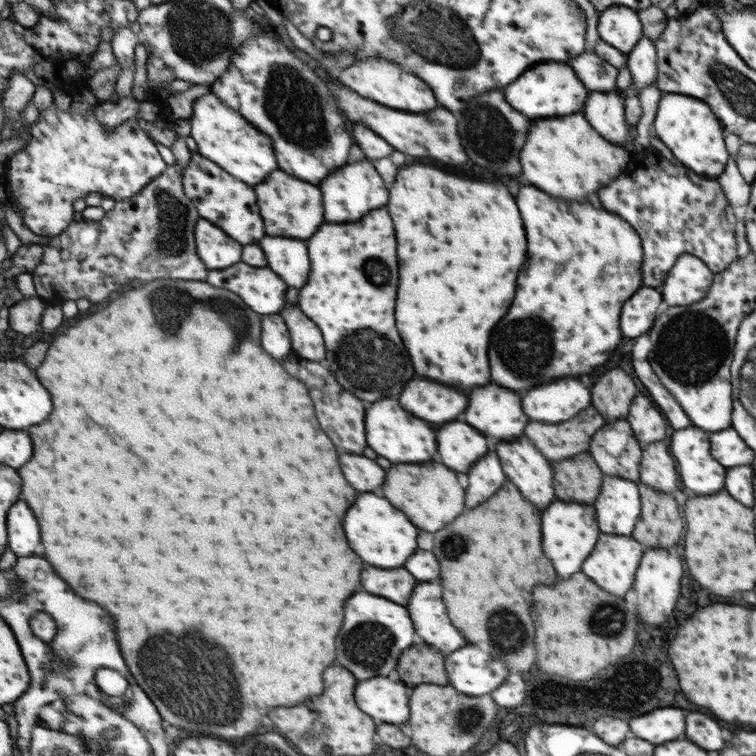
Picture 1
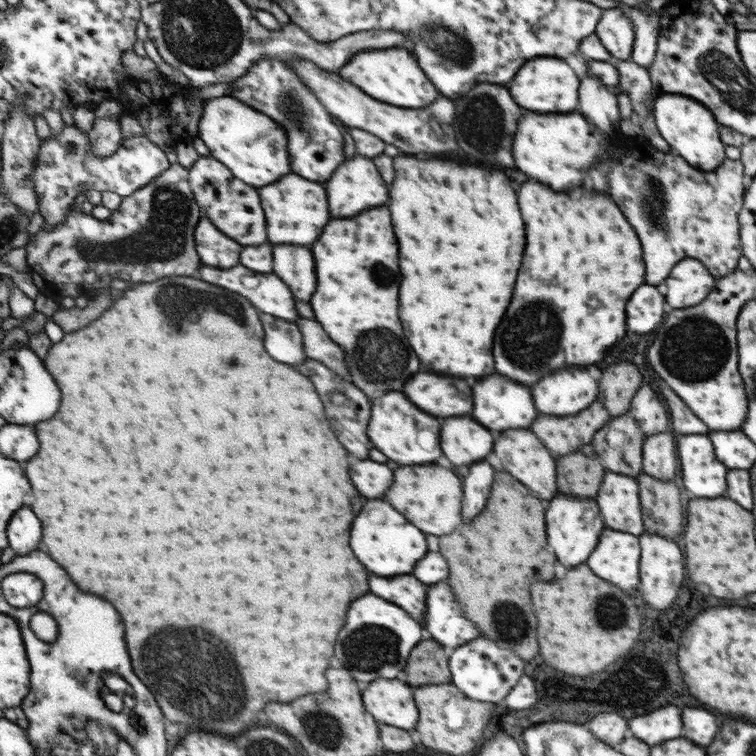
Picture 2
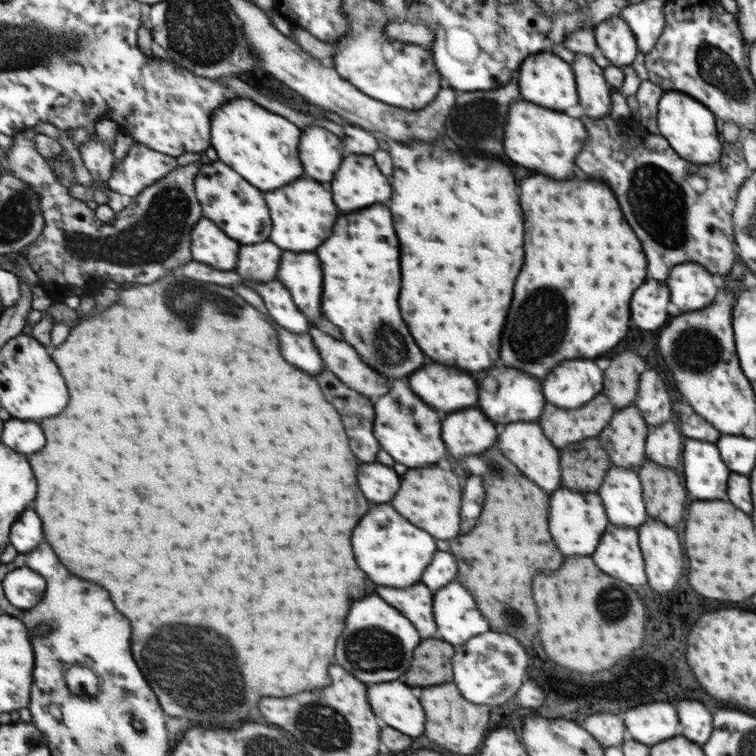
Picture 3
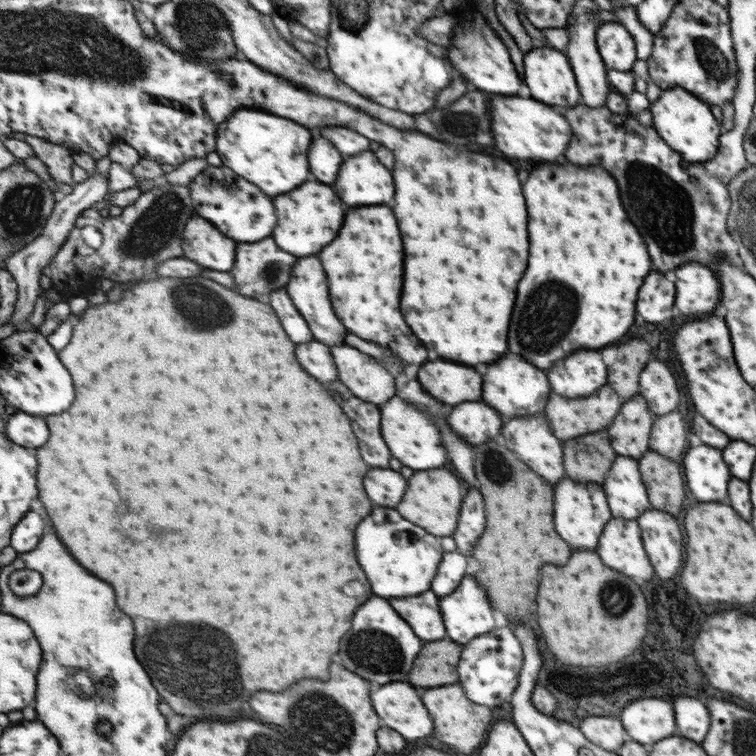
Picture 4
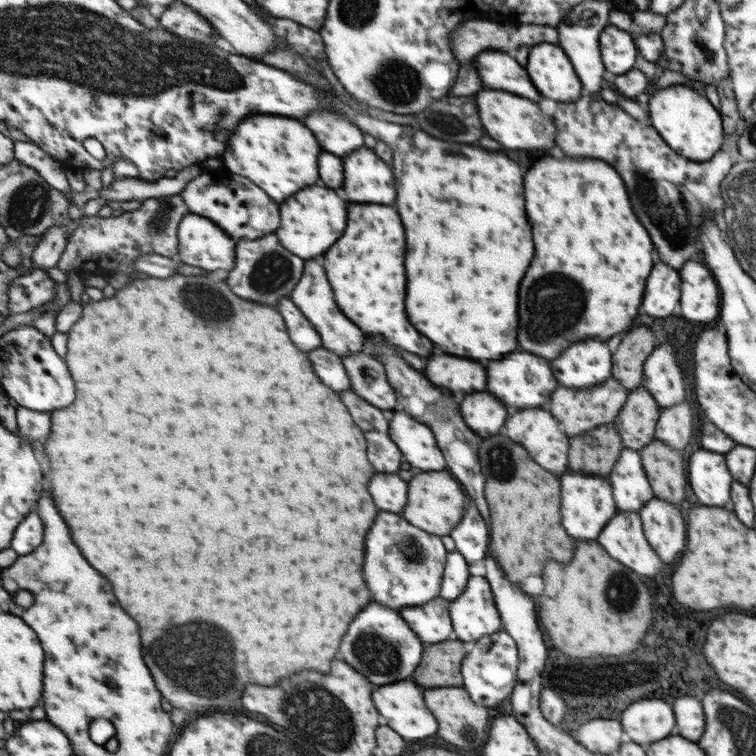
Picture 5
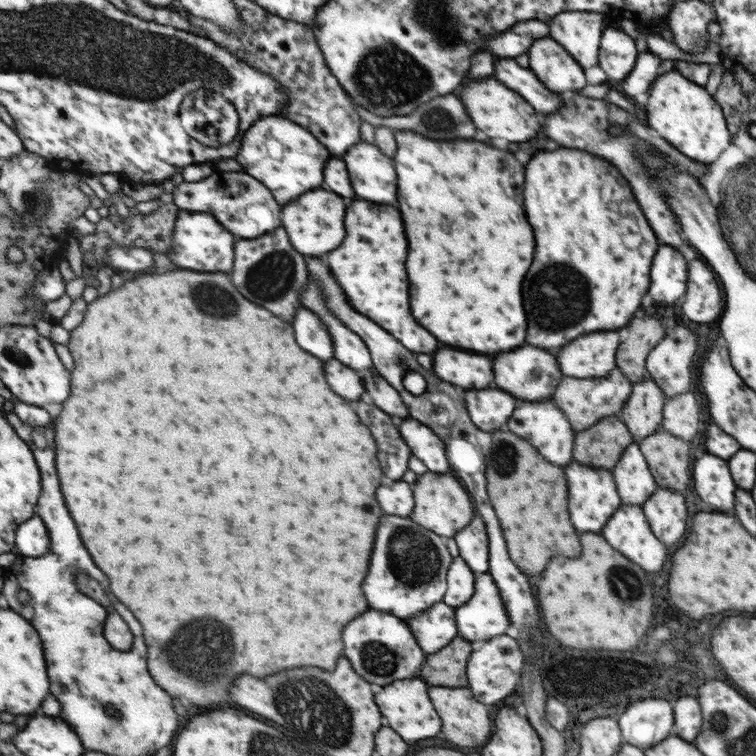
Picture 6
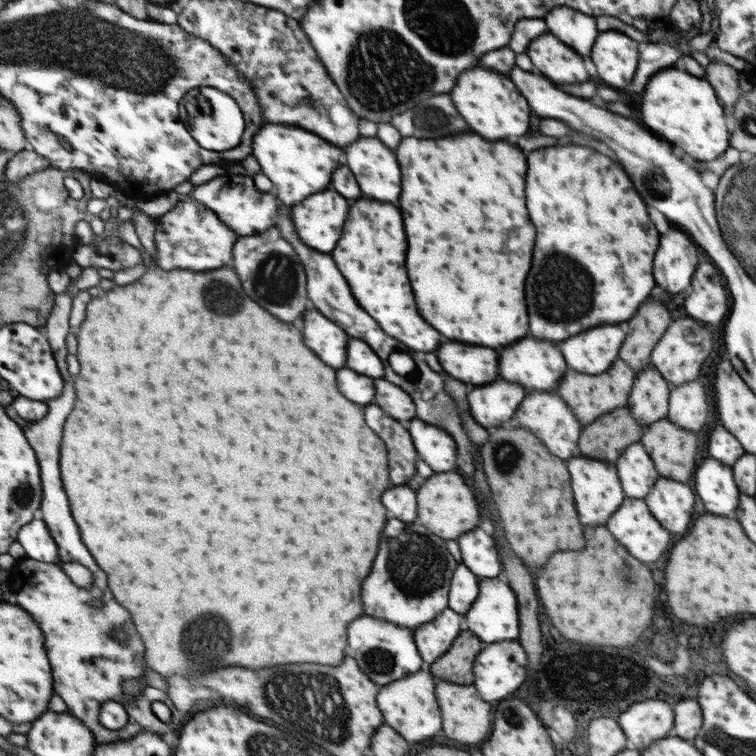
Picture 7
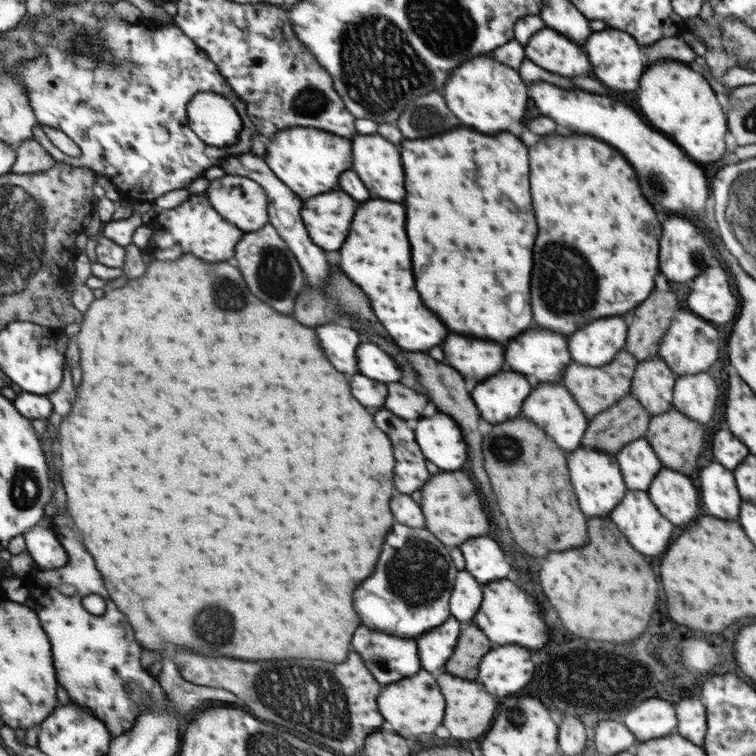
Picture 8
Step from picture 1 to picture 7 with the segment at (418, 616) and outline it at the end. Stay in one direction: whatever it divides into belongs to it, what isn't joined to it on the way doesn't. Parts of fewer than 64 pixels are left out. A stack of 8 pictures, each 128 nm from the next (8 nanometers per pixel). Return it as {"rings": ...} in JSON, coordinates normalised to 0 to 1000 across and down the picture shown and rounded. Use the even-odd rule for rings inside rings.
{"rings":[[[659,763],[634,765],[631,790],[612,812],[615,831],[626,836],[638,849],[681,848],[687,844],[684,825],[688,817],[684,817],[684,810],[687,810],[685,794],[668,767]]]}

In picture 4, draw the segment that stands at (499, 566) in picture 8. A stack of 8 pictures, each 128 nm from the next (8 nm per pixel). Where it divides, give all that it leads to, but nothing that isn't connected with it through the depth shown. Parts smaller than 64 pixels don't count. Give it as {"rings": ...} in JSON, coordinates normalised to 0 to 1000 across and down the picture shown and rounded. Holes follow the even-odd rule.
{"rings":[[[620,646],[618,661],[612,661],[612,683],[607,683],[604,701],[597,709],[607,731],[620,730],[626,725],[634,706],[639,704],[639,693],[636,653],[628,646]]]}

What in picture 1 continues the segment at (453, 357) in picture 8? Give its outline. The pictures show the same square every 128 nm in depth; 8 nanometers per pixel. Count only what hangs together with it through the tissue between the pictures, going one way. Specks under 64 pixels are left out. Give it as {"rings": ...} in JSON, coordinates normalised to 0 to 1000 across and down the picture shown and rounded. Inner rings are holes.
{"rings":[[[544,503],[544,508],[533,513],[528,534],[533,534],[538,545],[549,545],[549,550],[570,556],[570,561],[586,561],[602,556],[602,550],[615,542],[618,529],[602,513],[583,511],[567,503]]]}

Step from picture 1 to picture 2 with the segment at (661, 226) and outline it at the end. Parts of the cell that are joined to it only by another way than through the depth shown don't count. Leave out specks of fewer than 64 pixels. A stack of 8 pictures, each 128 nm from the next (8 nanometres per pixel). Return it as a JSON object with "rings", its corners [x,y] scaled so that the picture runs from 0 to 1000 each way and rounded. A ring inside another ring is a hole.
{"rings":[[[796,175],[796,180],[808,189],[813,212],[798,212],[795,217],[782,220],[779,228],[782,246],[790,254],[803,254],[803,259],[808,259],[808,265],[813,265],[813,270],[819,270],[819,275],[829,280],[829,291],[840,296],[840,307],[845,307],[845,317],[851,317],[851,344],[856,344],[856,376],[866,378],[874,376],[888,360],[893,347],[906,341],[926,345],[946,365],[967,362],[975,352],[975,341],[980,339],[975,315],[978,304],[975,282],[980,275],[980,257],[983,257],[980,214],[956,213],[946,226],[925,228],[925,224],[914,225],[914,218],[896,206],[896,202],[888,198],[869,198],[853,183],[833,181],[823,175],[816,181]]]}

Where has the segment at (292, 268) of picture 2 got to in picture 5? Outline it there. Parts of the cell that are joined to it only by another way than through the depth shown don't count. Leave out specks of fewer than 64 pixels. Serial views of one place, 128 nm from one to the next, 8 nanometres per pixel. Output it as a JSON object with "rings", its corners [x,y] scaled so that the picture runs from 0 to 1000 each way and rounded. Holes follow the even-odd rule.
{"rings":[[[414,344],[406,347],[406,360],[401,362],[401,370],[393,374],[393,381],[385,388],[384,393],[389,397],[389,402],[401,411],[401,415],[411,423],[415,434],[421,437],[425,459],[437,463],[447,472],[462,470],[462,467],[472,467],[472,464],[479,466],[481,444],[443,405],[435,376],[430,370],[430,360],[419,347],[414,347]]]}

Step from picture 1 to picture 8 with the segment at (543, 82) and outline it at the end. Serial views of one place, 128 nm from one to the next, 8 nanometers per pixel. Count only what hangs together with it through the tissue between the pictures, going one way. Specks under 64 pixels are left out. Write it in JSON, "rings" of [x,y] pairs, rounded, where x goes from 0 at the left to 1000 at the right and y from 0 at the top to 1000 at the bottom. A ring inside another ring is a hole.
{"rings":[[[720,34],[704,45],[692,63],[694,77],[708,87],[747,103],[774,101],[782,87],[766,61]]]}

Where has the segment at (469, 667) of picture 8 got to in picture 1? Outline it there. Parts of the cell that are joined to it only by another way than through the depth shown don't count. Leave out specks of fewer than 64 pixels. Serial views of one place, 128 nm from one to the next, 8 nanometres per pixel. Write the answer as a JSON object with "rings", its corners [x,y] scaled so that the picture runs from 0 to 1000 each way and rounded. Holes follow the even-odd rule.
{"rings":[[[549,852],[549,857],[532,862],[528,894],[536,905],[591,905],[586,868],[562,852]]]}

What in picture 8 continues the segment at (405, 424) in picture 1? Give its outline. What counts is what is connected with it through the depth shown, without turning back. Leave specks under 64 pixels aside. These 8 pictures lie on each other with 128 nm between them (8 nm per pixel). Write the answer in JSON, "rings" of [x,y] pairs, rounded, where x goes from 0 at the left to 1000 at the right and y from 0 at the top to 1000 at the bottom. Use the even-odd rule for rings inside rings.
{"rings":[[[567,545],[549,556],[549,577],[565,608],[583,623],[604,623],[615,608],[616,582],[607,561],[591,548]]]}

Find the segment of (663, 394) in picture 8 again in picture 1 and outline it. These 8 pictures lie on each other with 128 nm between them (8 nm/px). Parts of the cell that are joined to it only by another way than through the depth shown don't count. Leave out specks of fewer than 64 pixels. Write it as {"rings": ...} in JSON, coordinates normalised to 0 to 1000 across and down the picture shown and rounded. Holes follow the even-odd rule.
{"rings":[[[807,557],[787,570],[778,598],[799,631],[816,630],[843,636],[845,590],[831,557]]]}

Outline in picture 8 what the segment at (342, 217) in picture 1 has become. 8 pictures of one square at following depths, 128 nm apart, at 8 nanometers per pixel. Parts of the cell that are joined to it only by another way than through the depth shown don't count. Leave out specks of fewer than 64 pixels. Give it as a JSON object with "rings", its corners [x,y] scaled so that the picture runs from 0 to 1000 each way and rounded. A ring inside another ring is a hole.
{"rings":[[[470,180],[470,222],[464,225],[480,233],[480,243],[491,249],[491,262],[533,265],[536,251],[528,204],[504,180]]]}

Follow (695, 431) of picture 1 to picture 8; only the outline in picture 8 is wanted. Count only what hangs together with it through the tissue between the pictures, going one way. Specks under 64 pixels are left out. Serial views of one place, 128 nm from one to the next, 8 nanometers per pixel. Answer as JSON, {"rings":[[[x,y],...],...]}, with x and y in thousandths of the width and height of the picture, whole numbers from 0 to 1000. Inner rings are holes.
{"rings":[[[940,611],[938,616],[933,616],[933,619],[927,619],[927,622],[922,624],[922,638],[925,638],[925,651],[930,651],[930,675],[933,675],[933,680],[938,680],[938,683],[951,683],[954,688],[975,685],[980,659],[978,659],[978,653],[975,653],[975,646],[972,646],[967,622],[959,622],[954,614]]]}

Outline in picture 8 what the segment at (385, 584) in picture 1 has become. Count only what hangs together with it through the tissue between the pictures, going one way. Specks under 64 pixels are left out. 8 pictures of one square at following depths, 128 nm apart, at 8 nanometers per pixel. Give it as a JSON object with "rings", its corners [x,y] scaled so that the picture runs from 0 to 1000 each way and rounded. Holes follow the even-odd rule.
{"rings":[[[595,815],[583,831],[573,829],[554,840],[549,852],[554,852],[554,868],[560,868],[560,873],[557,873],[560,886],[573,889],[575,884],[586,881],[586,876],[594,870],[594,865],[602,854],[602,847],[607,839],[607,824],[604,819]]]}

